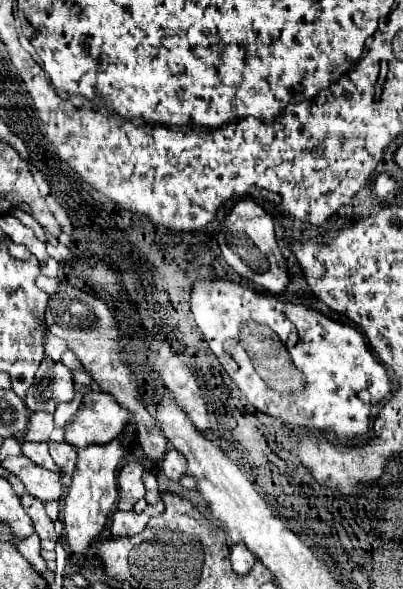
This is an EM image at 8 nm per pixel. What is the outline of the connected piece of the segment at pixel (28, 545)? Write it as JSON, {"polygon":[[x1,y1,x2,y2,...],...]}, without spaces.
{"polygon":[[36,533,30,535,30,537,26,537,24,541,18,541,16,547,18,547,18,551,26,557,26,561,28,561,38,573,44,573,44,571,48,569,48,567,46,567,46,561,44,561,42,555,40,555,40,539,38,539]]}

